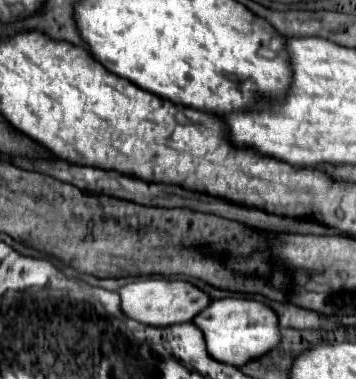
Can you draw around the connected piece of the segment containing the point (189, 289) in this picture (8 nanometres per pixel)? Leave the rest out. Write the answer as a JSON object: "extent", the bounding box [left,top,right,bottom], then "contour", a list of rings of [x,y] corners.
{"extent":[118,280,210,326],"contour":[[[140,280],[130,282],[118,290],[120,294],[120,308],[122,312],[148,326],[170,326],[180,322],[190,322],[206,304],[210,304],[210,298],[200,292],[190,282],[166,282],[166,280]]]}

